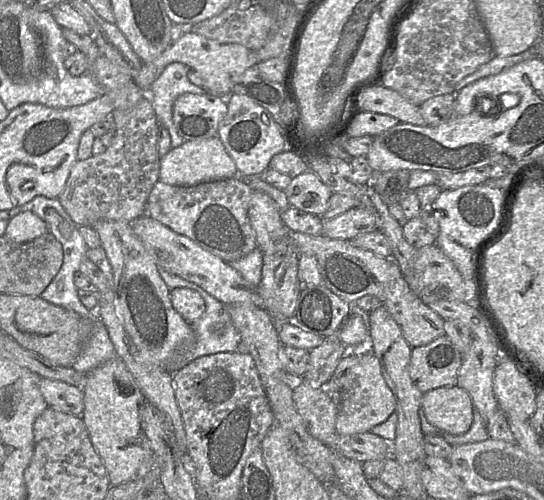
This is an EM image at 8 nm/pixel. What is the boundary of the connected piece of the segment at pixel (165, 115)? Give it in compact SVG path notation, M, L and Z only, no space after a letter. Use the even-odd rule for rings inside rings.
M172 62L166 66L162 74L152 83L147 91L159 123L165 128L171 138L171 147L176 148L185 141L178 134L173 123L172 109L175 100L184 93L209 94L209 89L203 89L192 84L187 73L190 68L181 62Z

